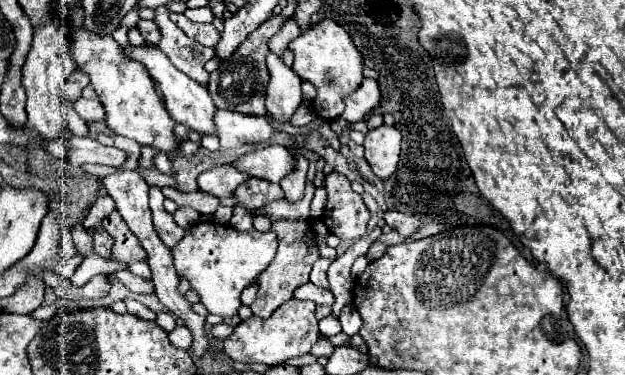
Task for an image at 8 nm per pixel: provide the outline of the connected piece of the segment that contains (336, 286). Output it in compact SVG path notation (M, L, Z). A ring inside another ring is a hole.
M363 236L359 238L345 254L337 256L335 262L329 266L327 270L327 280L329 280L329 290L335 294L335 306L333 306L333 314L337 316L339 310L351 302L351 288L353 288L353 278L351 278L351 266L355 262L357 256L367 254L369 246L373 244L377 236Z

